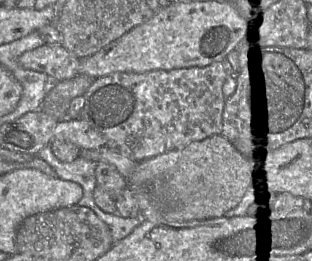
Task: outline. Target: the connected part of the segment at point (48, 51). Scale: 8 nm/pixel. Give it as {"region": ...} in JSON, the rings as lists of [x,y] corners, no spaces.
{"region":[[[48,44],[24,52],[18,61],[24,69],[45,73],[53,82],[74,78],[80,65],[80,59],[63,46]]]}

